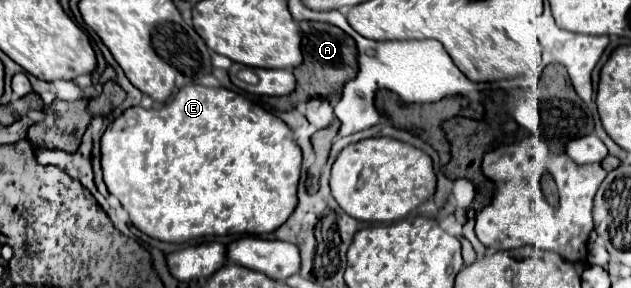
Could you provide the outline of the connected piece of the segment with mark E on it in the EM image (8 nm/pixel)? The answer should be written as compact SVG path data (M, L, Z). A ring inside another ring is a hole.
M188 84L188 86L180 88L178 94L168 104L154 106L150 110L144 110L140 106L132 106L128 110L124 110L124 114L120 114L114 122L108 124L108 128L100 140L100 168L102 168L102 176L104 176L104 184L106 184L108 192L120 200L122 208L130 214L132 224L140 232L144 232L150 238L156 238L162 242L174 242L174 244L182 244L190 238L208 235L256 234L258 236L258 234L274 232L278 226L282 226L288 220L288 216L296 208L296 186L298 186L298 178L300 178L300 162L302 162L302 154L294 142L292 130L280 118L276 118L274 114L248 102L244 96L240 96L232 90L206 88L200 84Z

